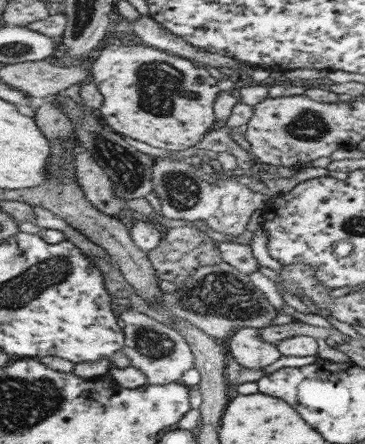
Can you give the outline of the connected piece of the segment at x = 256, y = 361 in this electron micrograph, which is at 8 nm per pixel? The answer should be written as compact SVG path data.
M241 328L227 341L231 359L251 369L263 369L280 360L279 347L261 337L261 329Z

